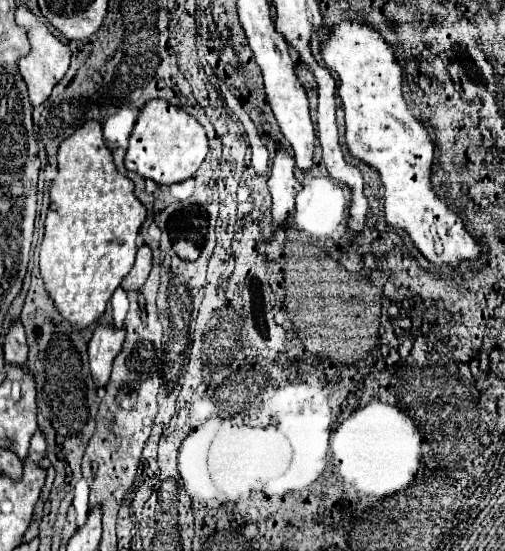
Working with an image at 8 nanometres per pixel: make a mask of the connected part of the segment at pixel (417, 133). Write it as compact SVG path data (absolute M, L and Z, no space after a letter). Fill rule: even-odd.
M344 19L334 25L332 35L320 43L320 55L324 65L334 71L340 79L338 95L344 103L346 113L346 145L354 159L360 159L368 167L376 169L380 175L380 183L384 187L384 217L390 227L400 227L408 233L414 247L434 265L448 265L456 269L462 261L474 261L480 257L482 247L476 243L476 239L466 231L464 221L450 209L446 203L436 195L432 189L432 163L434 163L434 141L424 127L422 121L418 121L410 111L402 97L402 83L404 73L396 59L396 53L392 45L384 41L384 37L370 29L360 19Z

